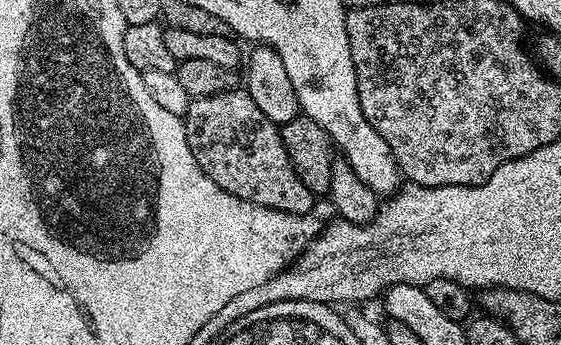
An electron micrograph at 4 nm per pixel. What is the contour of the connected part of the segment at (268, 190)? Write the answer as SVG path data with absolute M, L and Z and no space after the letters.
M244 90L191 99L184 117L192 158L228 194L256 206L302 216L312 210L314 193L296 178L279 125L274 124Z

